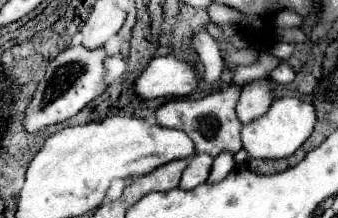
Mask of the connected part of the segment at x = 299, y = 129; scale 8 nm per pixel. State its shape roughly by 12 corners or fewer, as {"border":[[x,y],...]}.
{"border":[[277,98],[241,130],[249,158],[287,158],[313,132],[315,108]]}

